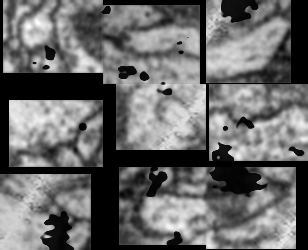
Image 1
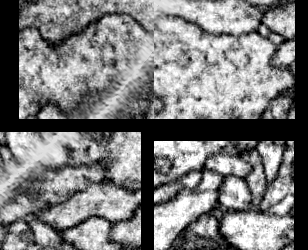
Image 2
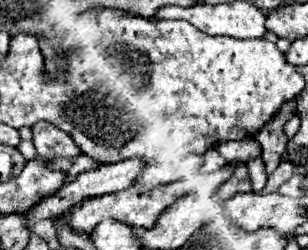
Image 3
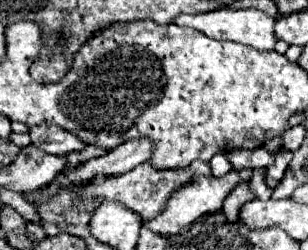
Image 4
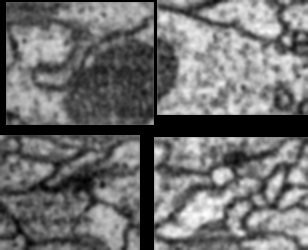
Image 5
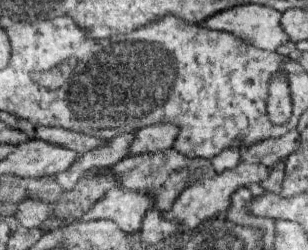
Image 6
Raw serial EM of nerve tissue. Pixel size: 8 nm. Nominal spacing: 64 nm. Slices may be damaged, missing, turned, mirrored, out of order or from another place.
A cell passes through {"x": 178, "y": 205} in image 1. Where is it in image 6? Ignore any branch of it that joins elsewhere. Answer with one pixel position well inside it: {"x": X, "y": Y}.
{"x": 304, "y": 209}

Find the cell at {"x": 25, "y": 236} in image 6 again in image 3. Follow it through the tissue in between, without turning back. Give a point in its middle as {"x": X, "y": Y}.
{"x": 38, "y": 248}

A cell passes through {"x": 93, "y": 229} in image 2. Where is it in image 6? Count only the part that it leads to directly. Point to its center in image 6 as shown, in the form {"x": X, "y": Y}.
{"x": 127, "y": 210}

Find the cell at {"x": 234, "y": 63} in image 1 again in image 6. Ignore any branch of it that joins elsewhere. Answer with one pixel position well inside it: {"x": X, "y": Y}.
{"x": 207, "y": 198}

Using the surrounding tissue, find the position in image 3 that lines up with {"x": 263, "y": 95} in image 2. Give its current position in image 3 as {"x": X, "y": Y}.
{"x": 264, "y": 100}

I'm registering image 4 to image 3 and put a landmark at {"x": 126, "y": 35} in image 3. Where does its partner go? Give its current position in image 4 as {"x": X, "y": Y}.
{"x": 132, "y": 44}

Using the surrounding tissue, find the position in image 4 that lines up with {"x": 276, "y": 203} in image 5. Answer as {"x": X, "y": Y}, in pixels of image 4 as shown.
{"x": 276, "y": 192}

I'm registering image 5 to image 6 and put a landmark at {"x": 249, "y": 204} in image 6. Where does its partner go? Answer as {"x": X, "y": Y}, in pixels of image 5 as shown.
{"x": 249, "y": 215}

